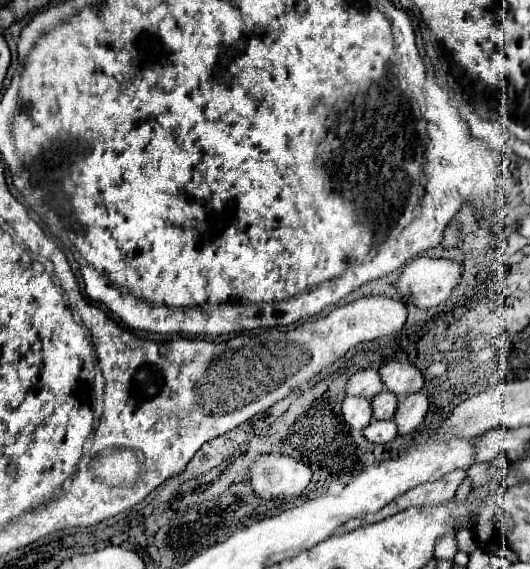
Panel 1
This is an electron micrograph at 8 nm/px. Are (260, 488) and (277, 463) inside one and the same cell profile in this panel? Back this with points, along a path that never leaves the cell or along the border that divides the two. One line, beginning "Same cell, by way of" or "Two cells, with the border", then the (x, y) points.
Same cell, by way of (271, 487)

